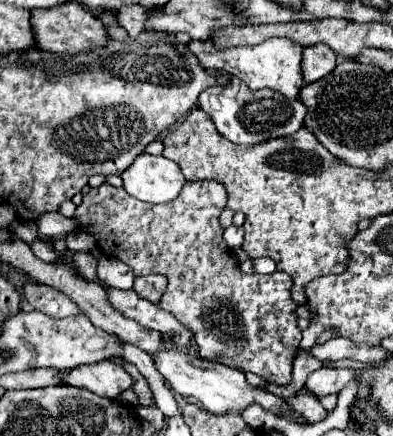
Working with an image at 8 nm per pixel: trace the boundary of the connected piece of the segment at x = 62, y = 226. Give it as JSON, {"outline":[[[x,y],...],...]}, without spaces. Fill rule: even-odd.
{"outline":[[[44,213],[40,219],[36,219],[36,225],[40,237],[58,237],[76,229],[76,225],[72,225],[72,221],[60,213]]]}

